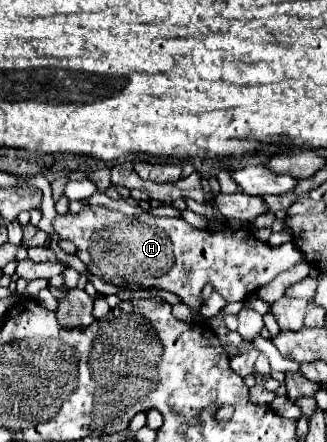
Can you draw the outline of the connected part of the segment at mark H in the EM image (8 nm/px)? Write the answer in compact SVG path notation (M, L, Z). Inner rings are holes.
M86 205L78 215L66 213L64 217L56 217L52 221L54 231L60 239L72 241L78 251L76 255L90 273L98 275L102 281L130 287L130 289L148 289L148 287L160 287L170 293L176 293L184 303L190 307L198 307L202 303L202 289L206 283L214 285L214 289L228 301L244 301L246 295L250 295L254 289L268 285L276 275L282 271L292 269L298 263L308 263L304 253L296 249L294 243L284 245L270 245L268 241L260 241L252 235L248 235L248 229L222 229L222 231L198 231L190 223L186 223L180 217L150 217L150 215L124 215L118 211L110 211L106 207L98 205Z

